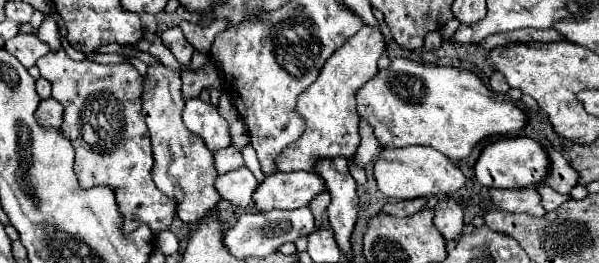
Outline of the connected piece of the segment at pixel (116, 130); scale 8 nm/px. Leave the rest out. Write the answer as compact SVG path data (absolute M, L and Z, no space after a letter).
M51 17L43 19L37 37L51 47L51 51L37 61L37 67L41 77L53 83L53 97L65 107L61 133L75 147L75 173L81 187L113 187L119 211L125 217L125 233L137 229L141 223L147 223L153 233L169 229L175 217L175 201L167 199L151 179L153 151L141 115L143 77L131 63L101 65L95 61L71 61L61 47L59 29Z

